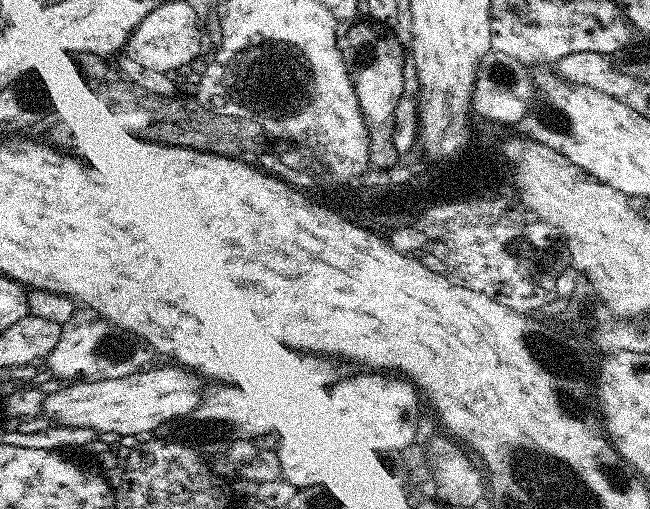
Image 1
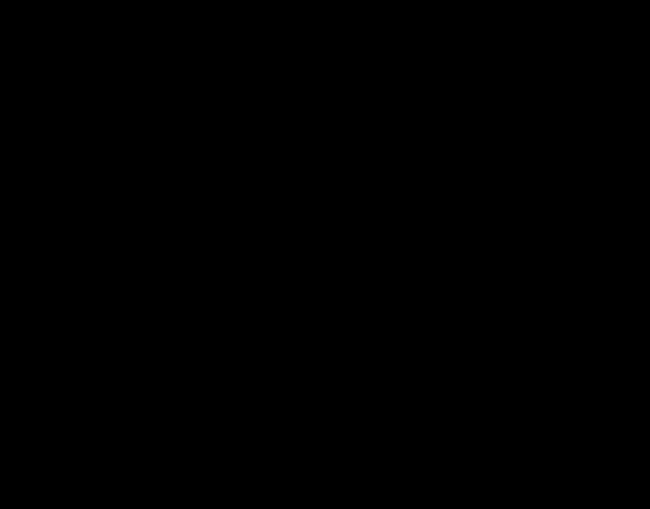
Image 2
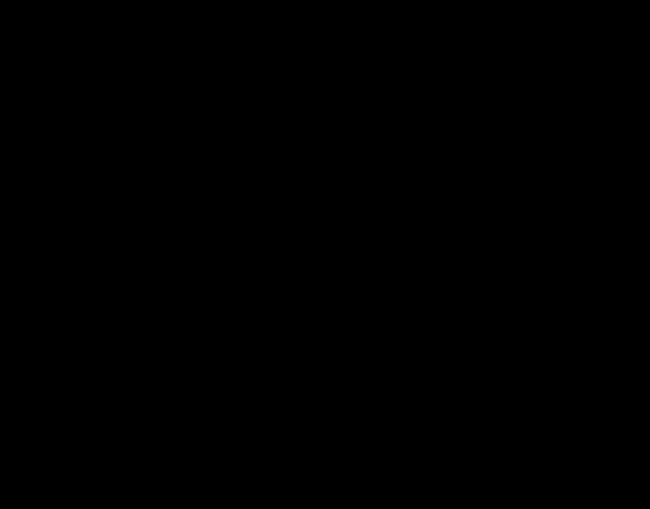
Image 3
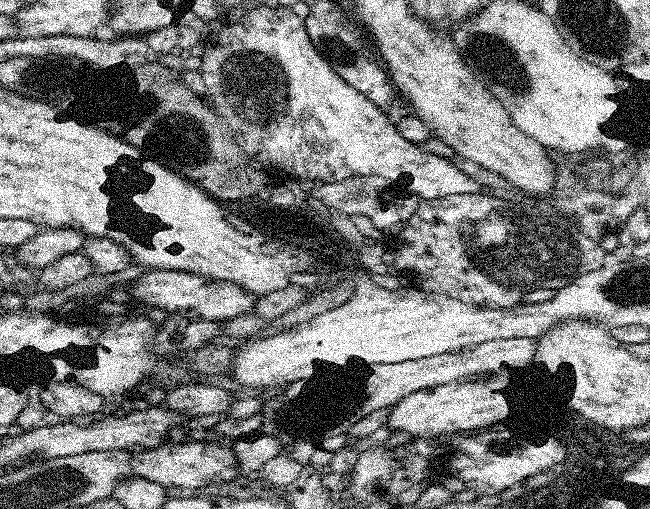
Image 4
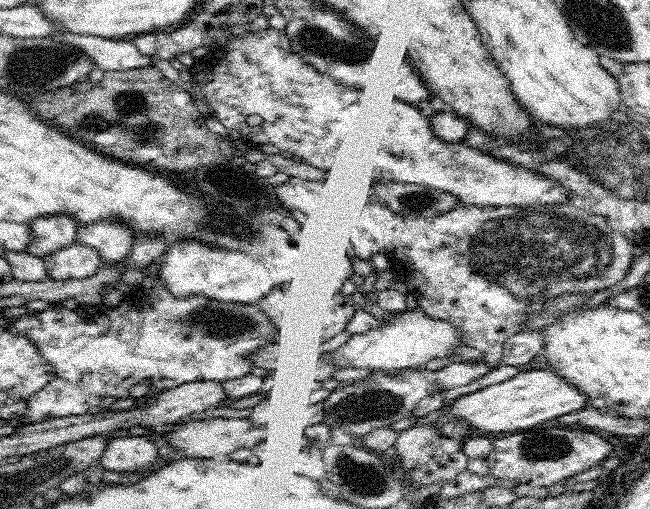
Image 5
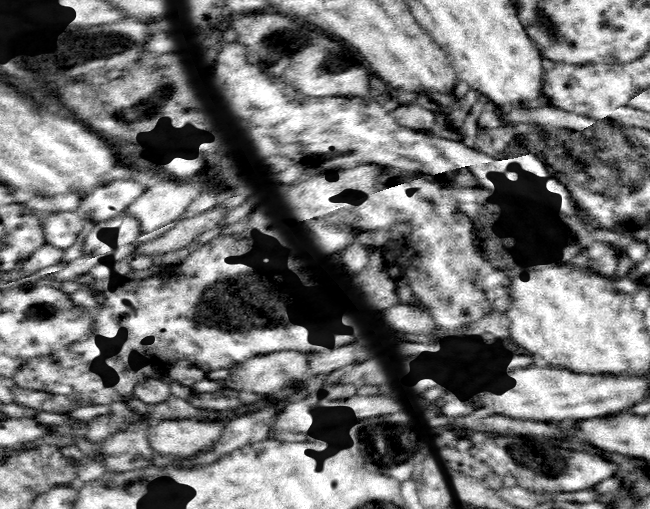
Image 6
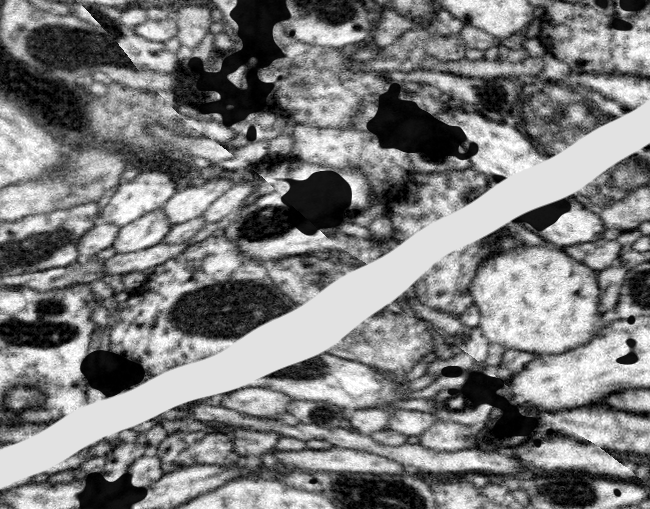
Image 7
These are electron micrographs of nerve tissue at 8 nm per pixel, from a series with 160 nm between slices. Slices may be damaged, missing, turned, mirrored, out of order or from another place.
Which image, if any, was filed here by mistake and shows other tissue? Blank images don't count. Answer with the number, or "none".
none

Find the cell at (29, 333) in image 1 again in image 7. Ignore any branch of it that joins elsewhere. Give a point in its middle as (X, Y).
(149, 231)

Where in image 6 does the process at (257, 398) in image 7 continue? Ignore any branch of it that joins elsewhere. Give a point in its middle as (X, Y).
(263, 374)

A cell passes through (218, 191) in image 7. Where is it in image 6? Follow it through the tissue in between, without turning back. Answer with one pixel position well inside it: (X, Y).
(159, 206)

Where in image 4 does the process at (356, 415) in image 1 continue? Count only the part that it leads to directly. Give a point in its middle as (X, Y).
(444, 409)

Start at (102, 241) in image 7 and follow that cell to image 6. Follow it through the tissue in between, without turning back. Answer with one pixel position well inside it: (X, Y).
(62, 228)

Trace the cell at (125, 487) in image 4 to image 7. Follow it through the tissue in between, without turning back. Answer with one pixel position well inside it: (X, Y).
(145, 470)

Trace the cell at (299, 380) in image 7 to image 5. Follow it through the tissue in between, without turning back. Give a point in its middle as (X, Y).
(103, 354)

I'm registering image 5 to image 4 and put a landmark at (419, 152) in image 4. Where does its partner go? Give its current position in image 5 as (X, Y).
(445, 156)

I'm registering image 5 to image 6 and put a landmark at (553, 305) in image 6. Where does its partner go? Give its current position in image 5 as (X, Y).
(565, 315)

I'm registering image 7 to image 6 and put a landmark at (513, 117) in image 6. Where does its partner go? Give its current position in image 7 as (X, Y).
(512, 75)

